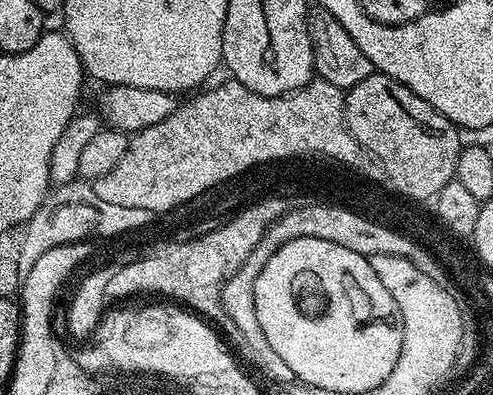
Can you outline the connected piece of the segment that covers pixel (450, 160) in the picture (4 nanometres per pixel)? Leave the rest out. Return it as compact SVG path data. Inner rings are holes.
M376 71L347 90L345 119L350 134L377 158L389 184L402 194L429 202L453 180L459 153L464 148L461 130L398 80Z

